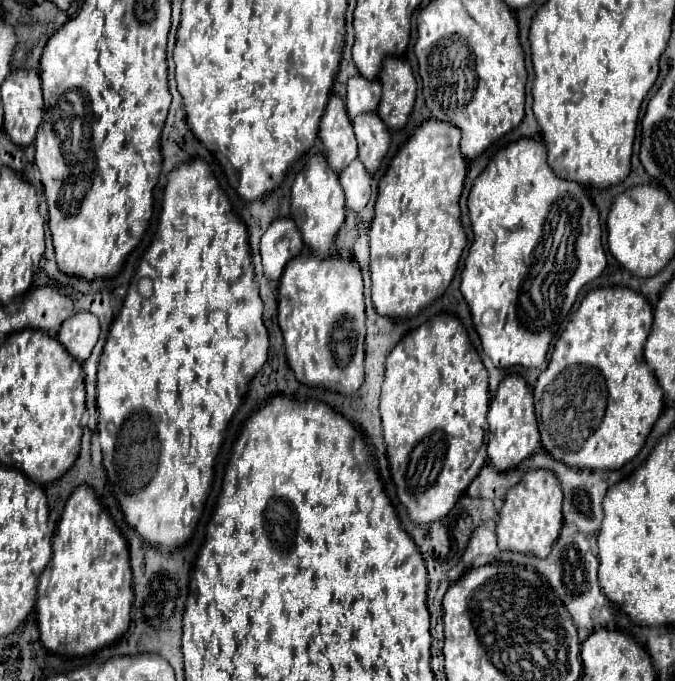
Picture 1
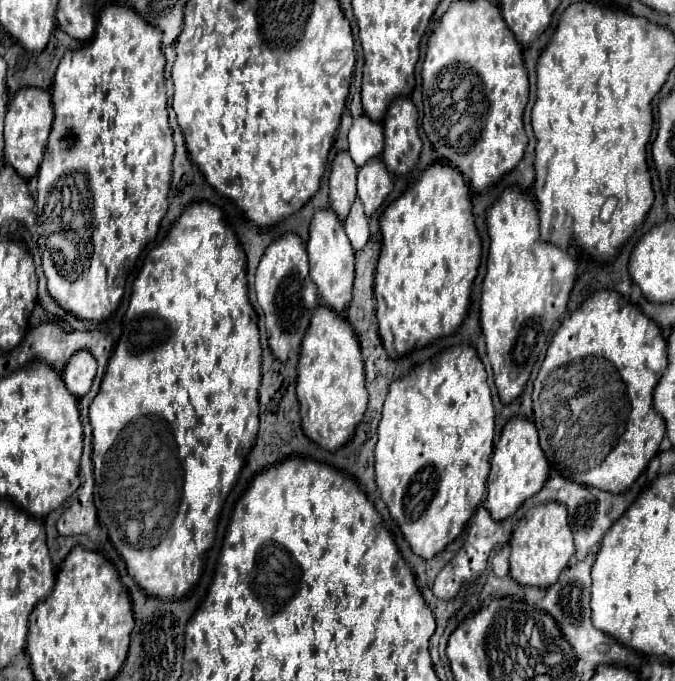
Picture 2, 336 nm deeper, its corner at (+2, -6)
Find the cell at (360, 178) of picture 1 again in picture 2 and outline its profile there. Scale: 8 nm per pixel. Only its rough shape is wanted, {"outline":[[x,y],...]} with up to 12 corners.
{"outline":[[358,198],[344,220],[354,250],[364,248],[370,230]]}

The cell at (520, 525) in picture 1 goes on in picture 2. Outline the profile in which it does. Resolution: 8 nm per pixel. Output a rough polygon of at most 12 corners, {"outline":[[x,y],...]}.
{"outline":[[536,504],[510,540],[510,576],[552,586],[574,554],[566,508]]}

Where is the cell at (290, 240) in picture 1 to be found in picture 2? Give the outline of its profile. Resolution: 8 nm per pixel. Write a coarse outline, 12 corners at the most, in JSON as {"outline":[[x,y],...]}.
{"outline":[[306,246],[266,248],[256,294],[278,360],[300,348],[318,304]]}

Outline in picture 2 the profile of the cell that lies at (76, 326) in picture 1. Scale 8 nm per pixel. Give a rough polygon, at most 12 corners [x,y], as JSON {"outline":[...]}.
{"outline":[[80,350],[64,368],[66,388],[82,398],[96,376],[96,358]]}

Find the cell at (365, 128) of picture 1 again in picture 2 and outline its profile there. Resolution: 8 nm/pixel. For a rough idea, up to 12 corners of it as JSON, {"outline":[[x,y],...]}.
{"outline":[[380,158],[358,170],[368,216],[386,200],[392,178]]}

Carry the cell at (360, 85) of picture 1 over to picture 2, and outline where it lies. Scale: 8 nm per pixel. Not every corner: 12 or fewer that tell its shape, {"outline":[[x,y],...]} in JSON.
{"outline":[[366,114],[348,130],[356,166],[380,156],[382,126]]}

